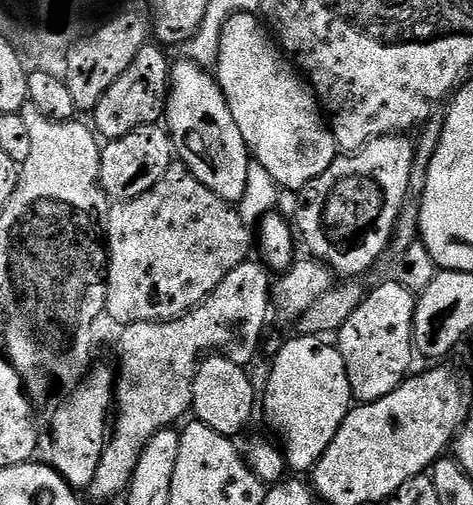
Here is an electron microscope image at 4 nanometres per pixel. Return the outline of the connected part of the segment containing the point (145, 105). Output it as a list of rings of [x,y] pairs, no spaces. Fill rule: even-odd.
[[[148,45],[136,53],[136,61],[124,69],[108,93],[100,97],[100,105],[96,105],[92,112],[92,127],[103,140],[109,141],[128,137],[141,127],[155,126],[166,114],[166,103],[170,99],[170,72],[172,59],[169,59],[158,45]]]

